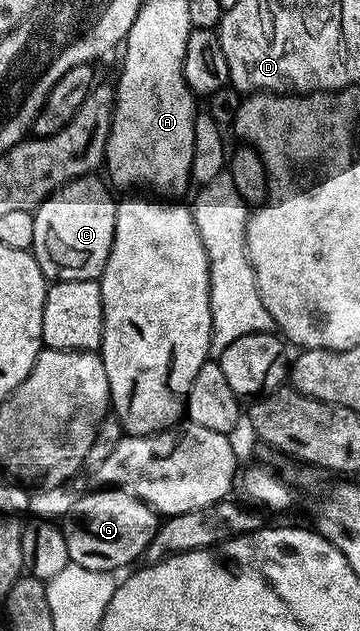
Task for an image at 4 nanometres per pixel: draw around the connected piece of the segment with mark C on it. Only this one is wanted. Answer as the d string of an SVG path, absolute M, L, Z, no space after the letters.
M97 175L82 176L71 180L63 188L53 192L49 198L33 209L36 222L33 253L38 260L40 270L51 281L55 280L98 280L104 266L108 262L108 254L112 250L112 238L116 226L116 210L118 200L115 193L108 187L105 179L97 180Z

